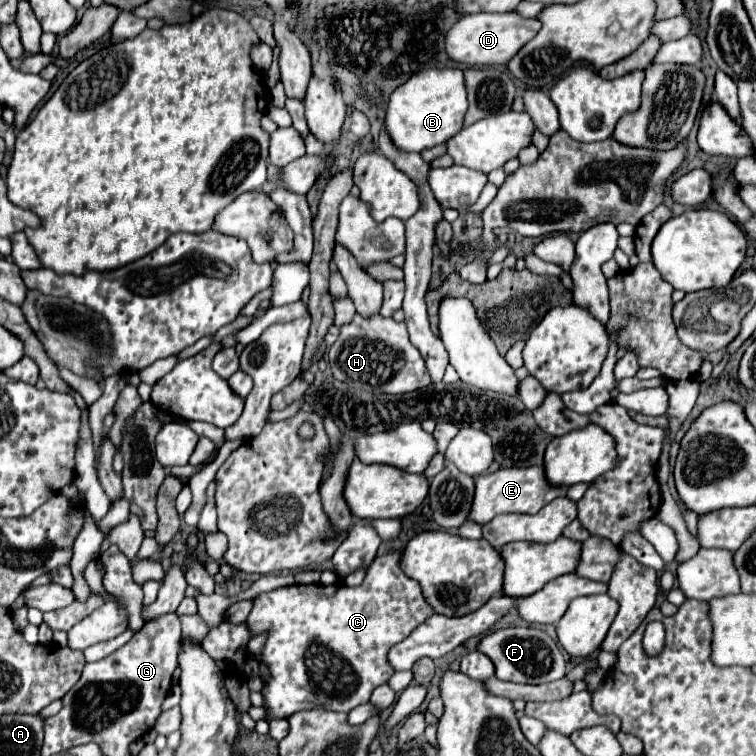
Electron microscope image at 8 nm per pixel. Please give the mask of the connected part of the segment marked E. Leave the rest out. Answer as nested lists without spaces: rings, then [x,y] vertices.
[[[529,466],[529,468],[501,468],[493,474],[483,474],[475,480],[475,496],[471,504],[471,522],[487,524],[499,514],[519,512],[519,514],[537,514],[547,502],[555,500],[557,496],[563,496],[565,490],[557,486],[549,486],[543,468],[541,466]]]

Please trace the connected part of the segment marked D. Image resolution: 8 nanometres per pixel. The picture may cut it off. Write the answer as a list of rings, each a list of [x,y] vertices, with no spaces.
[[[515,12],[467,14],[467,16],[459,18],[447,32],[447,40],[445,40],[447,56],[449,56],[449,60],[467,64],[467,66],[507,64],[515,56],[515,52],[519,52],[539,32],[539,28],[541,28],[539,20],[535,20],[535,18],[527,20]]]

